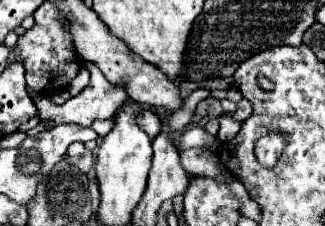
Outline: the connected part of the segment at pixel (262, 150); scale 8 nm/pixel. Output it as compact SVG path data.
M270 133L270 135L264 135L256 141L256 147L254 147L254 155L256 159L266 165L266 167L274 167L278 157L282 155L284 151L284 135L282 133Z

